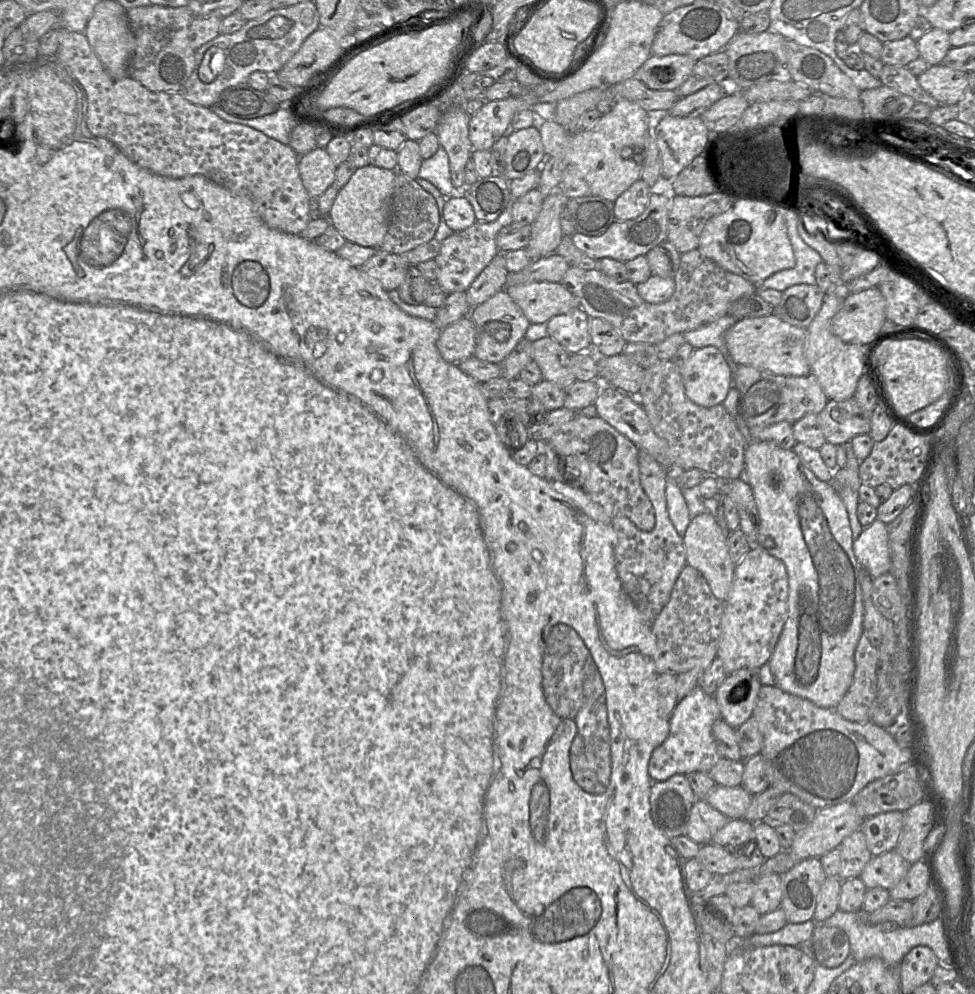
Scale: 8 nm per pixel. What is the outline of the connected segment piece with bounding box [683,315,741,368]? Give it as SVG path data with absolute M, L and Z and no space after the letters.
M725 315L695 330L683 333L683 337L686 339L686 342L694 347L694 349L706 346L718 348L730 363L731 368L735 368L740 364L735 364L731 361L728 349L725 345L724 335L738 320L741 319L737 319L731 315Z

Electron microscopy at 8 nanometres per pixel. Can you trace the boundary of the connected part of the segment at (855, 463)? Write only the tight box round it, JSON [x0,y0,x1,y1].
[829,441,864,540]

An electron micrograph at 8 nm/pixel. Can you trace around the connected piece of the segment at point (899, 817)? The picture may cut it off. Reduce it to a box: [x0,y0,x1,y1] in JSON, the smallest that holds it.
[860,811,904,856]

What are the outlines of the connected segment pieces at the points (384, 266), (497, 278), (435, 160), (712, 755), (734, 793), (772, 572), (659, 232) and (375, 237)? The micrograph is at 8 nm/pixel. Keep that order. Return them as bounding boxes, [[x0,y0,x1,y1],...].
[[360,249,414,291],[467,253,508,308],[418,145,461,197],[648,686,721,783],[705,785,753,819],[717,547,788,675],[571,188,671,262],[328,164,396,248]]

